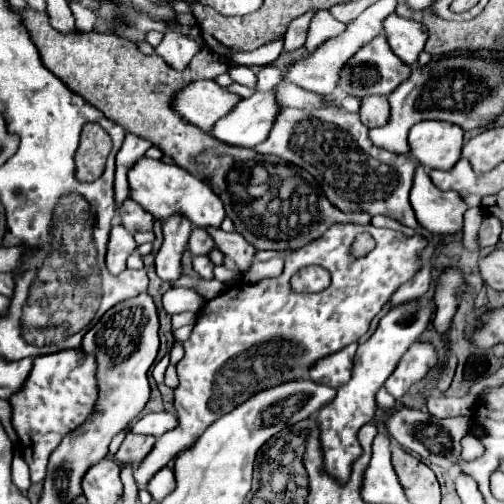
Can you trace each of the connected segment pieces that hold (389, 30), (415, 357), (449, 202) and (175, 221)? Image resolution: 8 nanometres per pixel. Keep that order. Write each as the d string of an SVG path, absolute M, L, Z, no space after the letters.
M396 13L388 15L384 19L384 33L386 39L392 47L392 51L406 63L406 65L414 65L420 51L426 45L426 27L422 27L416 21L406 21L402 17L398 17Z
M414 343L414 347L406 351L394 373L388 377L386 389L390 391L390 395L394 395L394 399L402 399L412 383L420 381L436 363L436 351L430 343Z
M416 167L410 203L416 213L418 223L430 233L452 235L462 229L462 215L468 209L462 199L458 199L456 191L440 191L422 169Z
M172 215L164 223L164 243L156 253L156 273L164 281L174 281L182 275L180 257L186 249L192 223L182 215Z

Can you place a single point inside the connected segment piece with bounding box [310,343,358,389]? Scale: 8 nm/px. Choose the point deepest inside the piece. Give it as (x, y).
(334, 370)

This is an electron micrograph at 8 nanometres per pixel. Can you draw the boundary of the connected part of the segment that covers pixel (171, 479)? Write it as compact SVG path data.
M170 467L160 469L160 471L152 477L152 481L148 483L148 491L150 491L150 495L152 495L152 499L154 499L156 503L160 503L166 495L170 495L174 487L176 487L176 477L174 477L174 471L172 471Z

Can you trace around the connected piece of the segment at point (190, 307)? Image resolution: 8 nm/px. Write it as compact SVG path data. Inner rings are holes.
M172 287L162 295L162 303L164 303L164 311L168 315L174 313L182 313L182 311L200 311L202 307L202 299L194 289L188 287Z

